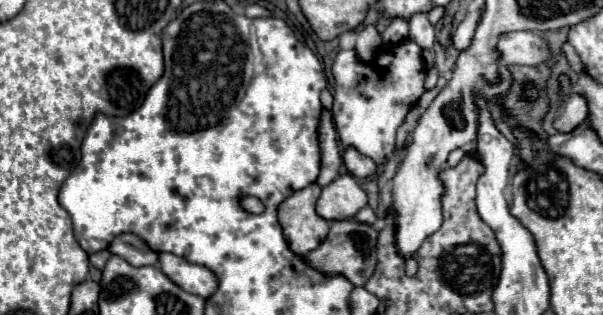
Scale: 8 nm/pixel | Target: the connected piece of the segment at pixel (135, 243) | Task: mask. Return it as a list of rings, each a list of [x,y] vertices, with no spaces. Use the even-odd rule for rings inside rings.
[[[120,234],[108,248],[112,254],[128,260],[132,266],[148,266],[158,264],[158,254],[150,250],[138,236],[134,234]]]

